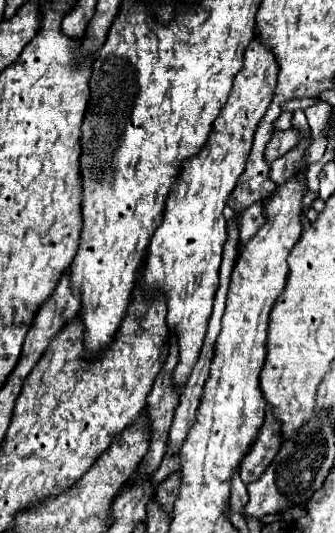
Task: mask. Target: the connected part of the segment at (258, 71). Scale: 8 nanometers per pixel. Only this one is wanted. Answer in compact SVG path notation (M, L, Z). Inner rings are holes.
M254 37L244 53L244 67L234 77L230 97L212 123L212 131L204 147L182 163L180 175L168 193L164 221L156 229L148 247L144 287L148 291L162 291L168 297L168 325L180 345L180 363L174 369L174 385L178 391L184 389L184 381L200 355L212 313L222 247L228 239L222 211L240 173L244 171L258 121L264 117L272 101L278 69L280 67L272 51Z

